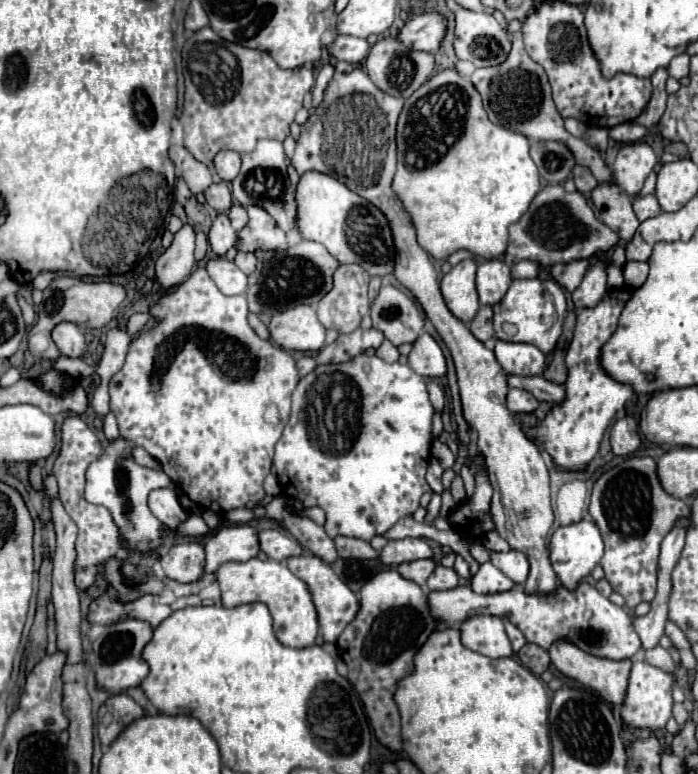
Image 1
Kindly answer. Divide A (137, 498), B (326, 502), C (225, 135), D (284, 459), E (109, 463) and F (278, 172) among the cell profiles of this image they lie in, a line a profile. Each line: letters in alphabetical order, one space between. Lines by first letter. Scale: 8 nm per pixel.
A E
B D
C
F

